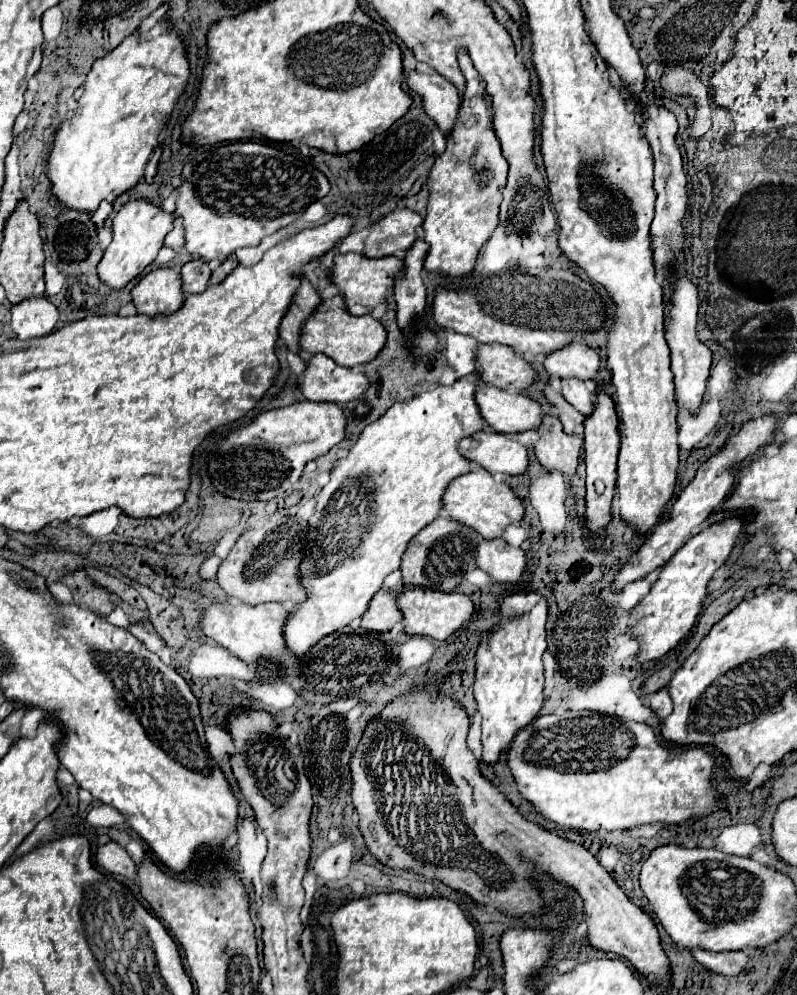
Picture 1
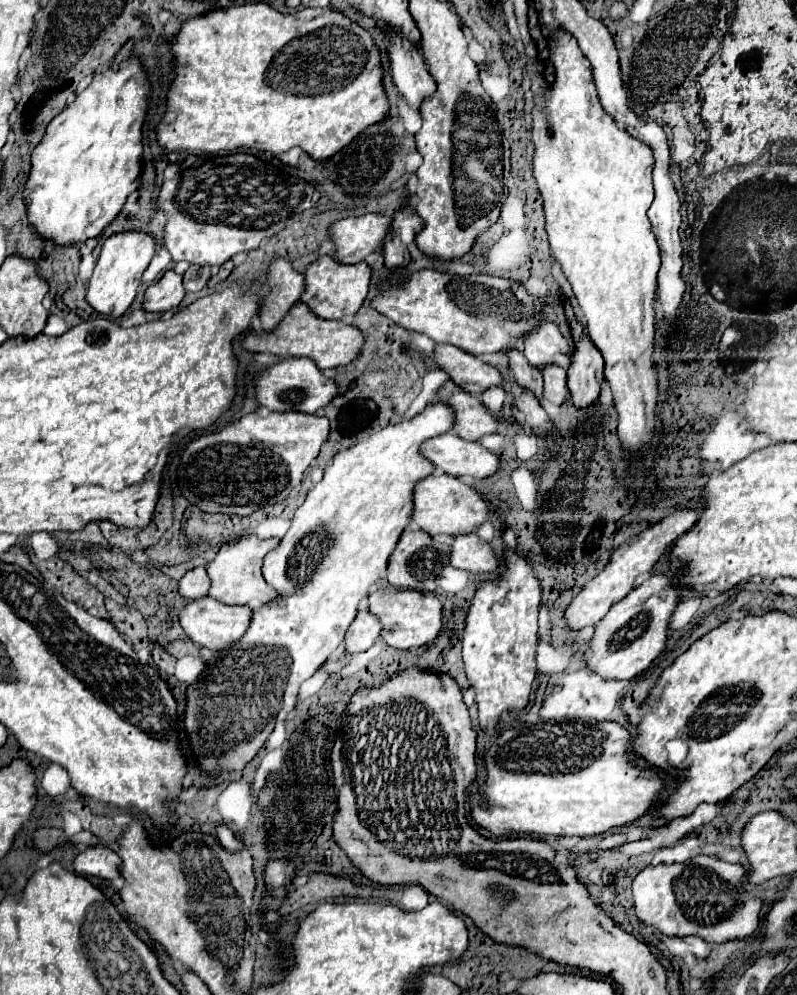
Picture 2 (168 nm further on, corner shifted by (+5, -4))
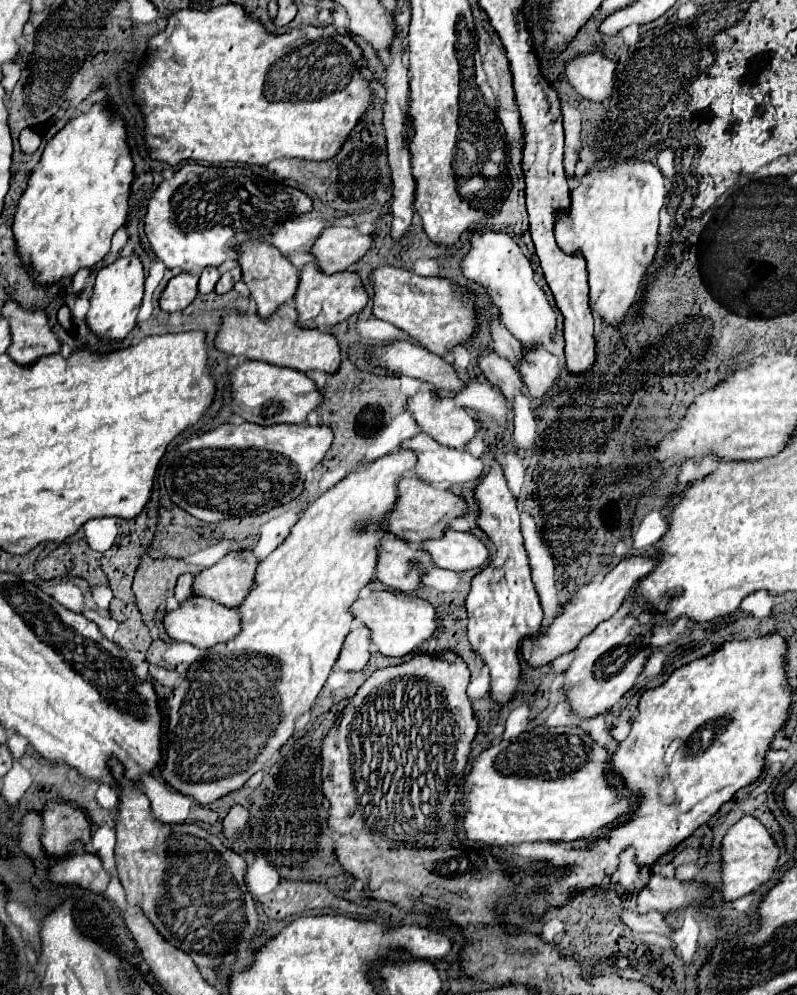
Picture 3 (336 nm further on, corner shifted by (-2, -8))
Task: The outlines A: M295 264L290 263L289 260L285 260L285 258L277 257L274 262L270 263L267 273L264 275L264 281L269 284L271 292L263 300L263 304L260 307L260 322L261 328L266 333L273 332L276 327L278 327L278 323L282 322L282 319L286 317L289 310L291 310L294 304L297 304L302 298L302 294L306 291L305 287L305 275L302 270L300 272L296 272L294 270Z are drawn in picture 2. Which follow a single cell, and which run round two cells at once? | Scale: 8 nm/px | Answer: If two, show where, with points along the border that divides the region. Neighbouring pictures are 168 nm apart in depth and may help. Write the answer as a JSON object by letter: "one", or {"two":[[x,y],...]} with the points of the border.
{"A":"one"}

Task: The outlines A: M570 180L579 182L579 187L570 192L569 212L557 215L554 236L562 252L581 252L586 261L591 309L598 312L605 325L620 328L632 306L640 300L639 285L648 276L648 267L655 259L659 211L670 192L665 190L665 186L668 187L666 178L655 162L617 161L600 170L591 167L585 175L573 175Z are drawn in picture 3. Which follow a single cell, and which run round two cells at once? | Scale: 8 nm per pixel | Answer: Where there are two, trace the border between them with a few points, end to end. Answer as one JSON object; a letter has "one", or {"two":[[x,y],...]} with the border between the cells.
{"A":"one"}

